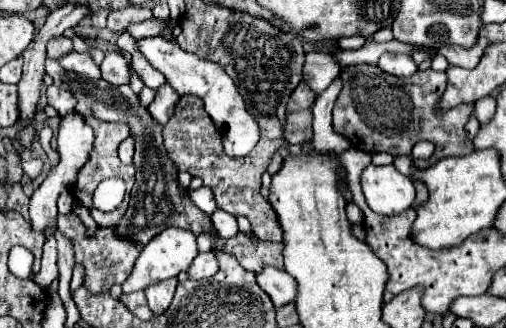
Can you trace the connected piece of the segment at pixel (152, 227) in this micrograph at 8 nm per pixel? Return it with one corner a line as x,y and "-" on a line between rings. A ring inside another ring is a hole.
47,60
47,74
55,80
55,84
63,90
69,90
77,98
77,112
83,116
95,116
101,120
111,122
125,122
131,128
131,134
135,134
135,184
131,190
131,200
125,212
125,218
115,226
117,234
123,238
133,238
133,242
141,242
143,246
163,232
169,226
191,230
193,234
201,234
203,230
211,228
211,220
205,212
201,212
187,196
187,192
177,182
177,170
169,156
165,154
161,126
151,118
151,114
139,104
137,94
129,86
111,86
103,80
89,80
81,78
73,72
65,72
57,60

